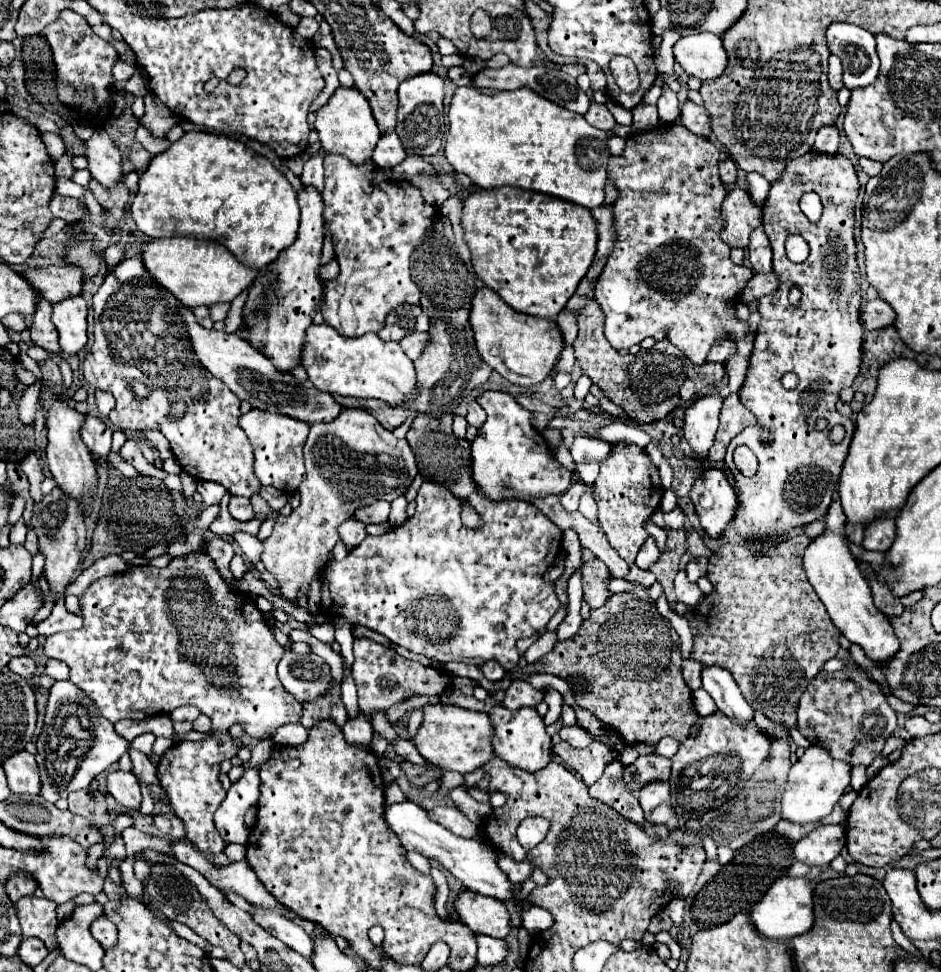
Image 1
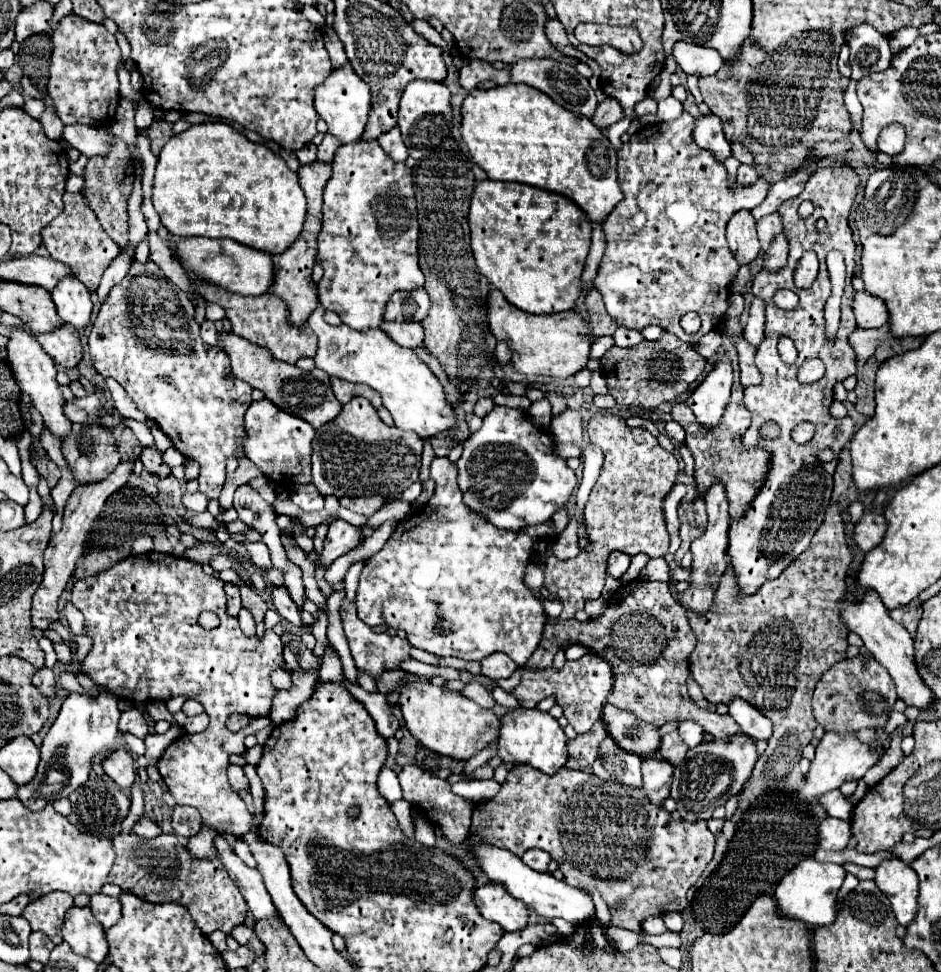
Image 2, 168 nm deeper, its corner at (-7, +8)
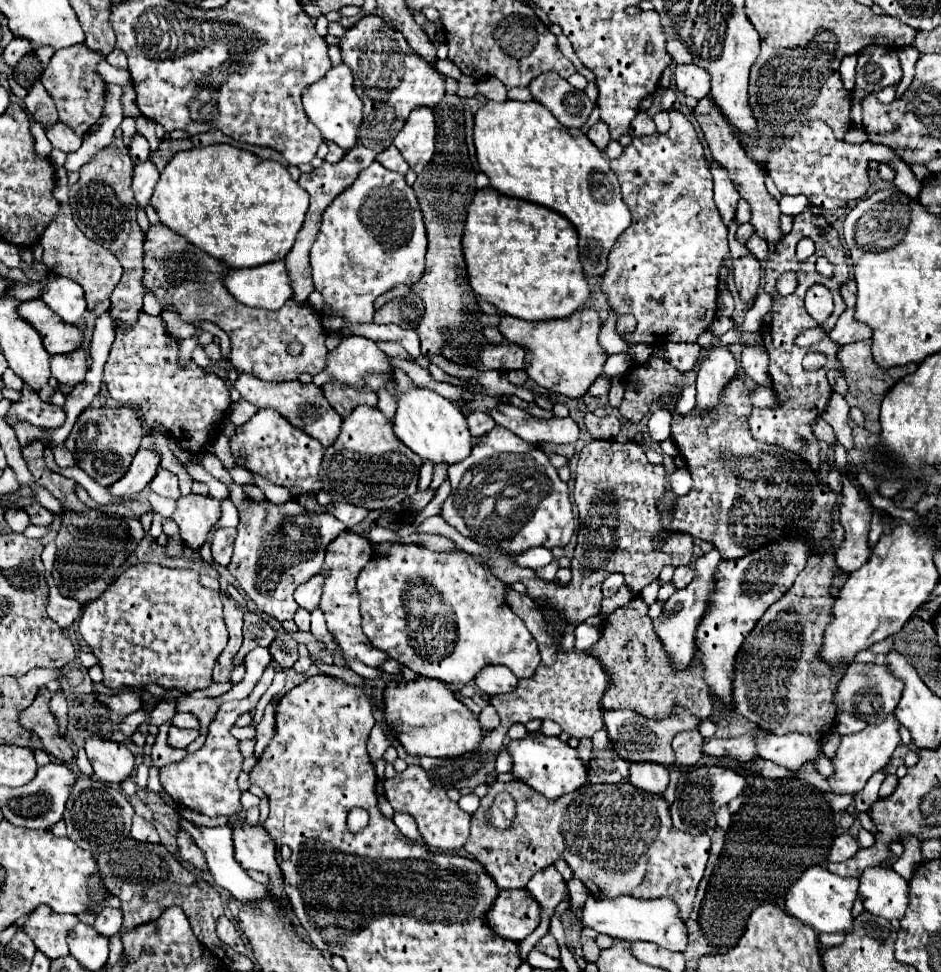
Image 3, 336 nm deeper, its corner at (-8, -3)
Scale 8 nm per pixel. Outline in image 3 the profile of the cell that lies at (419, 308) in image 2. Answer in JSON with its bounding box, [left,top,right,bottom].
[375,294,423,328]

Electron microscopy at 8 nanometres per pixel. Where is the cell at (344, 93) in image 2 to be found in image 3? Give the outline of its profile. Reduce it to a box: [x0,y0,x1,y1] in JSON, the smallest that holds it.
[303,64,361,150]

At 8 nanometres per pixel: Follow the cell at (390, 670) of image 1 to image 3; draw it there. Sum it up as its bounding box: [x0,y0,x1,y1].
[321,532,389,668]

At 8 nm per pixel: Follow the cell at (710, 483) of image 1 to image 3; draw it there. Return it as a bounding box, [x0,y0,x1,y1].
[655,548,721,668]

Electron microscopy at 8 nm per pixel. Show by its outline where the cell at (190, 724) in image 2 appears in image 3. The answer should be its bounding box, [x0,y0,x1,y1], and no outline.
[169,726,201,748]

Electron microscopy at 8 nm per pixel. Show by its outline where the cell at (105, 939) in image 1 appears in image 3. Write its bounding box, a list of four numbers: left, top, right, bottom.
[95,908,123,936]

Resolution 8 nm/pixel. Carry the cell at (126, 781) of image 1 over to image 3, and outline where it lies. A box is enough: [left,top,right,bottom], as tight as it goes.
[85,736,135,786]

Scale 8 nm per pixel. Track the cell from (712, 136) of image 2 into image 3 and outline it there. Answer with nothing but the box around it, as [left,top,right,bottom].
[711,160,739,224]

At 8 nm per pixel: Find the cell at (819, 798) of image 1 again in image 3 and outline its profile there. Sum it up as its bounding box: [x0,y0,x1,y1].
[827,714,901,794]

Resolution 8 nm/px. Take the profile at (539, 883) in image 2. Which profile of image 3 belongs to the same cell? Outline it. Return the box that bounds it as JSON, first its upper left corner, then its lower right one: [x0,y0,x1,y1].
[577,896,687,952]

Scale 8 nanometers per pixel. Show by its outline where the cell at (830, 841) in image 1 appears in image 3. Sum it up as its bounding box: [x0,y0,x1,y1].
[829,834,859,862]

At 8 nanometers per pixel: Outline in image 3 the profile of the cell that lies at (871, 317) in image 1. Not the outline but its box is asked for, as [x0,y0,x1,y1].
[831,308,871,346]

